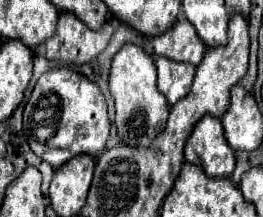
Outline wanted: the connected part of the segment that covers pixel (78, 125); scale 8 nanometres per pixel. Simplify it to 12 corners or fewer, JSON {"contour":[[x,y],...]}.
{"contour":[[72,68],[44,72],[24,106],[52,168],[102,154],[102,92]]}

